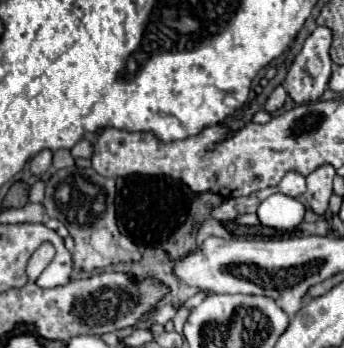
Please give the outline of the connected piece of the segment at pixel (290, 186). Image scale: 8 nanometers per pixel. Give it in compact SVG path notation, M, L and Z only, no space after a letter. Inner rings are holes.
M287 172L279 184L279 190L287 196L301 196L307 188L305 188L305 176L301 176L299 172Z

